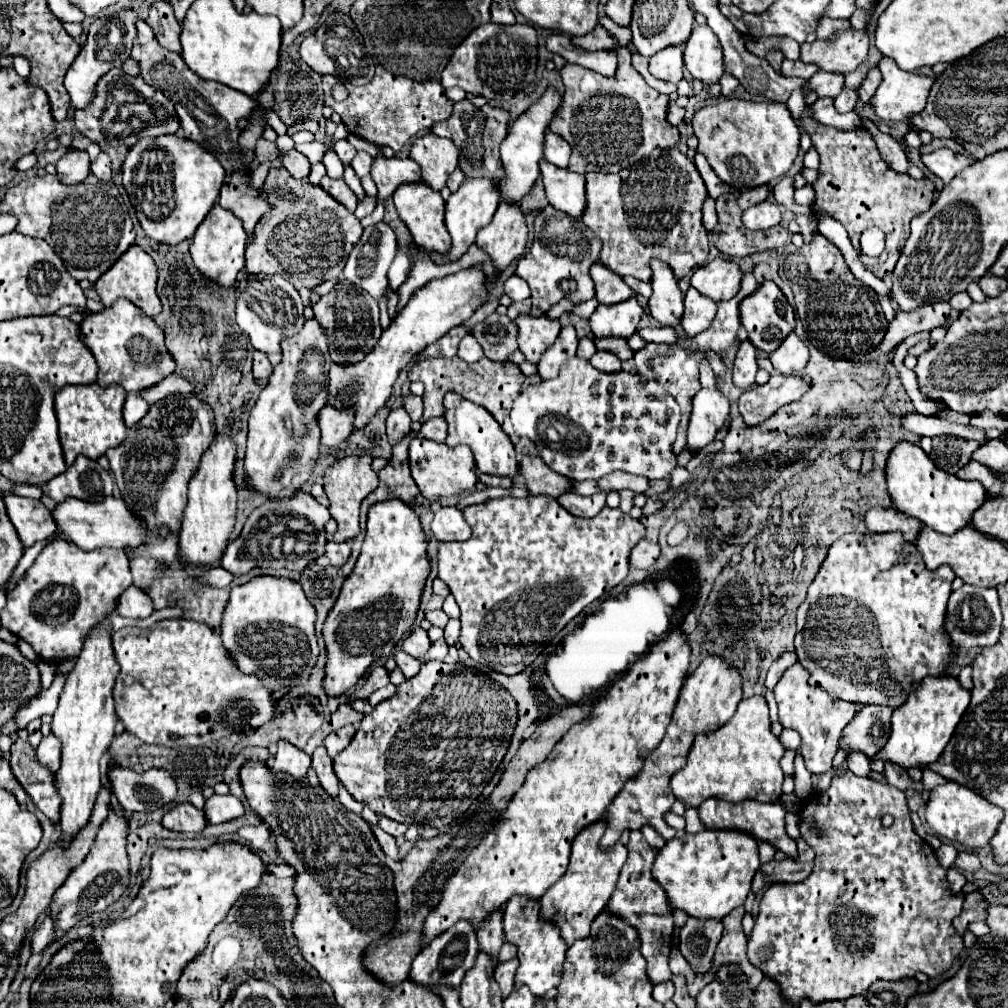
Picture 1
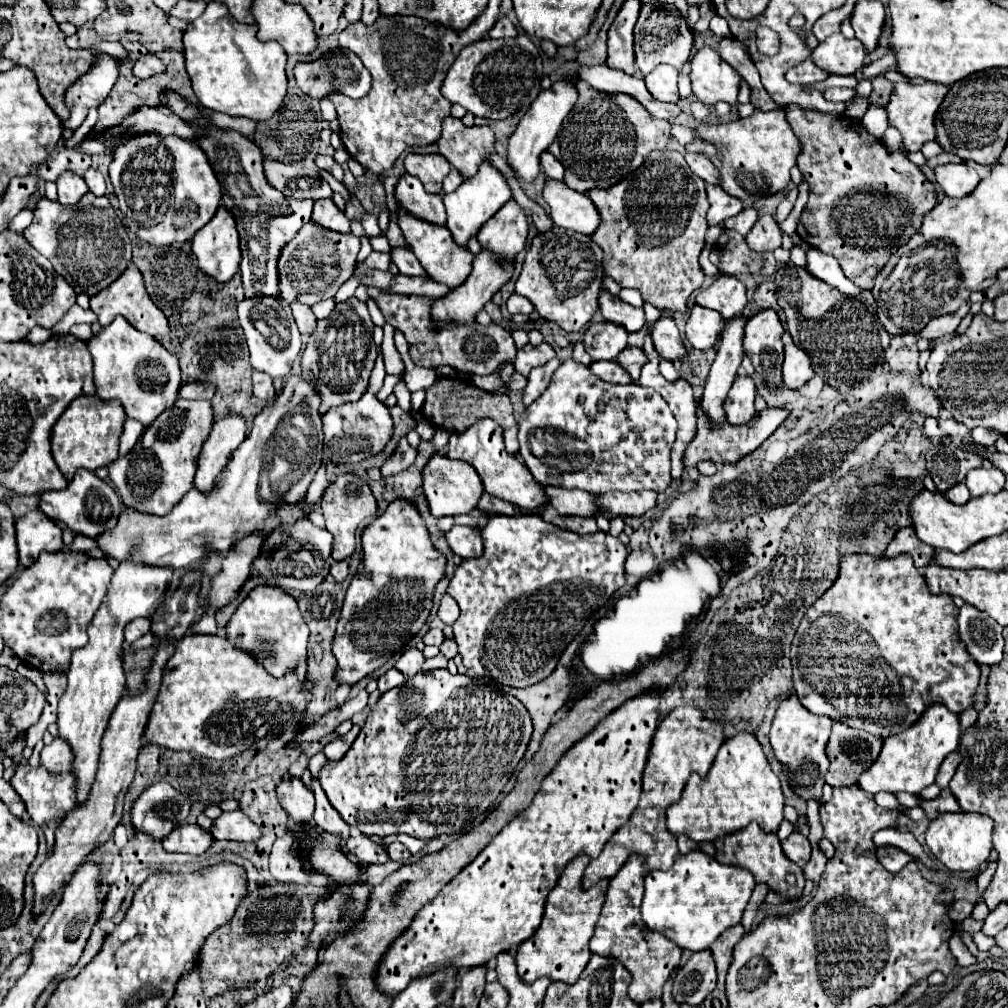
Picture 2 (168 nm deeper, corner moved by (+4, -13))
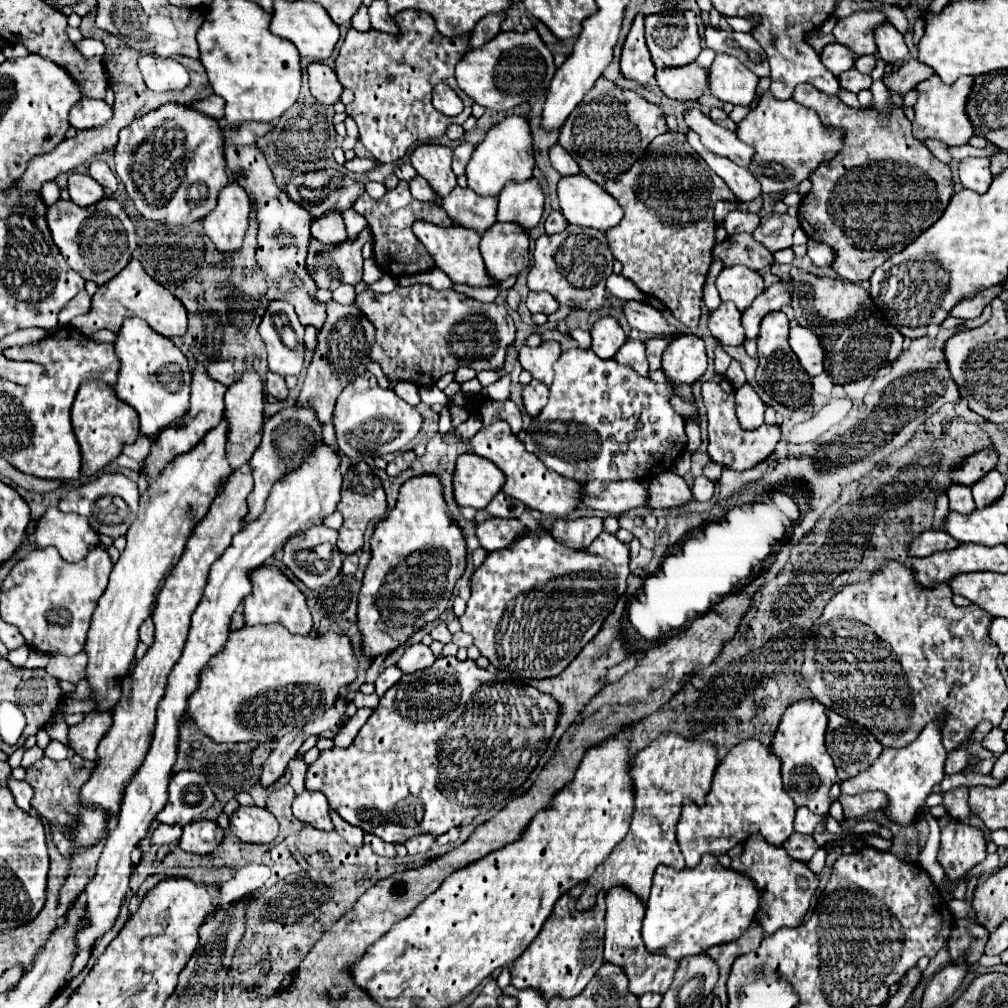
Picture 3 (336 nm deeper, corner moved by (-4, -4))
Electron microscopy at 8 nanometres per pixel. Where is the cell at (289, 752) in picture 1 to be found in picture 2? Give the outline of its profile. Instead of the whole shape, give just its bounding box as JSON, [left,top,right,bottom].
[278,779,314,823]

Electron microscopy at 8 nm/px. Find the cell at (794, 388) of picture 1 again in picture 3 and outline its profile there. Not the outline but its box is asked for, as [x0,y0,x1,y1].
[702,374,780,470]

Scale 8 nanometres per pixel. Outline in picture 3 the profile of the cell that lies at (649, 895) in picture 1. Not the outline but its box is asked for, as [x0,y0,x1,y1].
[604,886,678,996]

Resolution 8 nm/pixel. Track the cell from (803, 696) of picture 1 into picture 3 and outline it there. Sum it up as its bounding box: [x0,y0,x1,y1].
[772,700,838,814]

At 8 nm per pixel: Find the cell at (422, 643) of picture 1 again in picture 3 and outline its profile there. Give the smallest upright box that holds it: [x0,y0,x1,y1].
[396,642,436,672]

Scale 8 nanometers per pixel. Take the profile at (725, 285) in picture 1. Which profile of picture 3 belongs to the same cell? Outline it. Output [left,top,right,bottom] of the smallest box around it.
[716,266,764,312]

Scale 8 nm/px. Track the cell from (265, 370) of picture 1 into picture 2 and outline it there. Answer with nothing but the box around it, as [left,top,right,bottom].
[254,371,276,401]

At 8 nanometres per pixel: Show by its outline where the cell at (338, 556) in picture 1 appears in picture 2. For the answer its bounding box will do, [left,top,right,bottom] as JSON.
[330,561,348,583]

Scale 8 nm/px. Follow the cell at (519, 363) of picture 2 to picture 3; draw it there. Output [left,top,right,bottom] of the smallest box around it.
[520,342,562,384]

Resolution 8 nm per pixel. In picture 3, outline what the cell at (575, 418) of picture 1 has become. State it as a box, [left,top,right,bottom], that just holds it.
[524,348,688,484]

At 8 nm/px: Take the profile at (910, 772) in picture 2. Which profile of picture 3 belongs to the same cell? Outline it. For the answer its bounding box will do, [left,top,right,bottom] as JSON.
[840,718,946,824]

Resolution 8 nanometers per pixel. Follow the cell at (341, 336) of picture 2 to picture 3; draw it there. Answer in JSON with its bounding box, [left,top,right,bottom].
[298,302,376,424]

